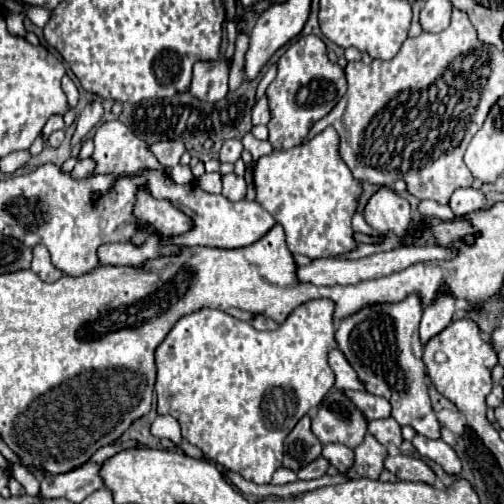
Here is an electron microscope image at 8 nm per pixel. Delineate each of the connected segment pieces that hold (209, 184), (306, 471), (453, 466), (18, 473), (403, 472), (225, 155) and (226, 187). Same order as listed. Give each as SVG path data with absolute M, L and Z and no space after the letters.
M205 173L197 179L197 183L207 193L221 193L221 173Z
M319 457L319 459L311 461L307 467L299 469L299 471L297 471L297 477L299 477L299 479L317 479L317 477L325 475L327 467L329 467L329 461L323 459L323 457Z
M415 435L413 437L413 447L423 455L423 457L429 457L433 459L435 463L439 463L447 473L455 475L461 471L461 461L457 457L457 453L453 451L451 445L447 445L445 441L441 439L427 439L423 435Z
M13 463L13 465L11 465L11 473L13 473L13 477L25 487L25 491L27 491L29 495L39 495L39 479L37 479L33 473L29 473L23 465Z
M403 453L389 457L385 461L385 469L403 481L421 481L427 485L433 485L437 481L435 473L421 459L411 457L411 455L403 455Z
M229 139L223 143L221 151L219 151L219 161L221 163L235 163L239 157L241 157L241 151L243 151L243 145L239 139Z
M235 173L223 175L223 195L227 199L241 201L241 199L245 199L245 193L247 193L247 183L243 177L239 177Z

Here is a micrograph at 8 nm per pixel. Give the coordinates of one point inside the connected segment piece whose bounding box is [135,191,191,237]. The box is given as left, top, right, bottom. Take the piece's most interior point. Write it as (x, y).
(162, 215)

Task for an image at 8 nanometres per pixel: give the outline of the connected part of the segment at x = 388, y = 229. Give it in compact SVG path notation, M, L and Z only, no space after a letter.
M379 187L363 209L365 221L383 235L403 235L411 223L411 209L407 199L393 189Z

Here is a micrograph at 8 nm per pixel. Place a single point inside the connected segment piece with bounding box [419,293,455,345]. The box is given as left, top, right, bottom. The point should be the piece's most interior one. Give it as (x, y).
(436, 317)

